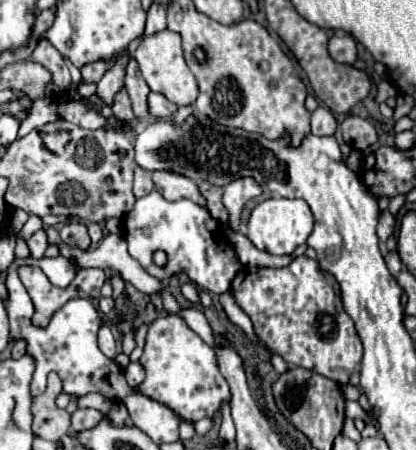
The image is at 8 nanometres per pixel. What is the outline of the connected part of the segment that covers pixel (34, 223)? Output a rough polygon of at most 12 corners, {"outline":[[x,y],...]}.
{"outline":[[29,216],[17,236],[29,238],[43,228],[39,216]]}

